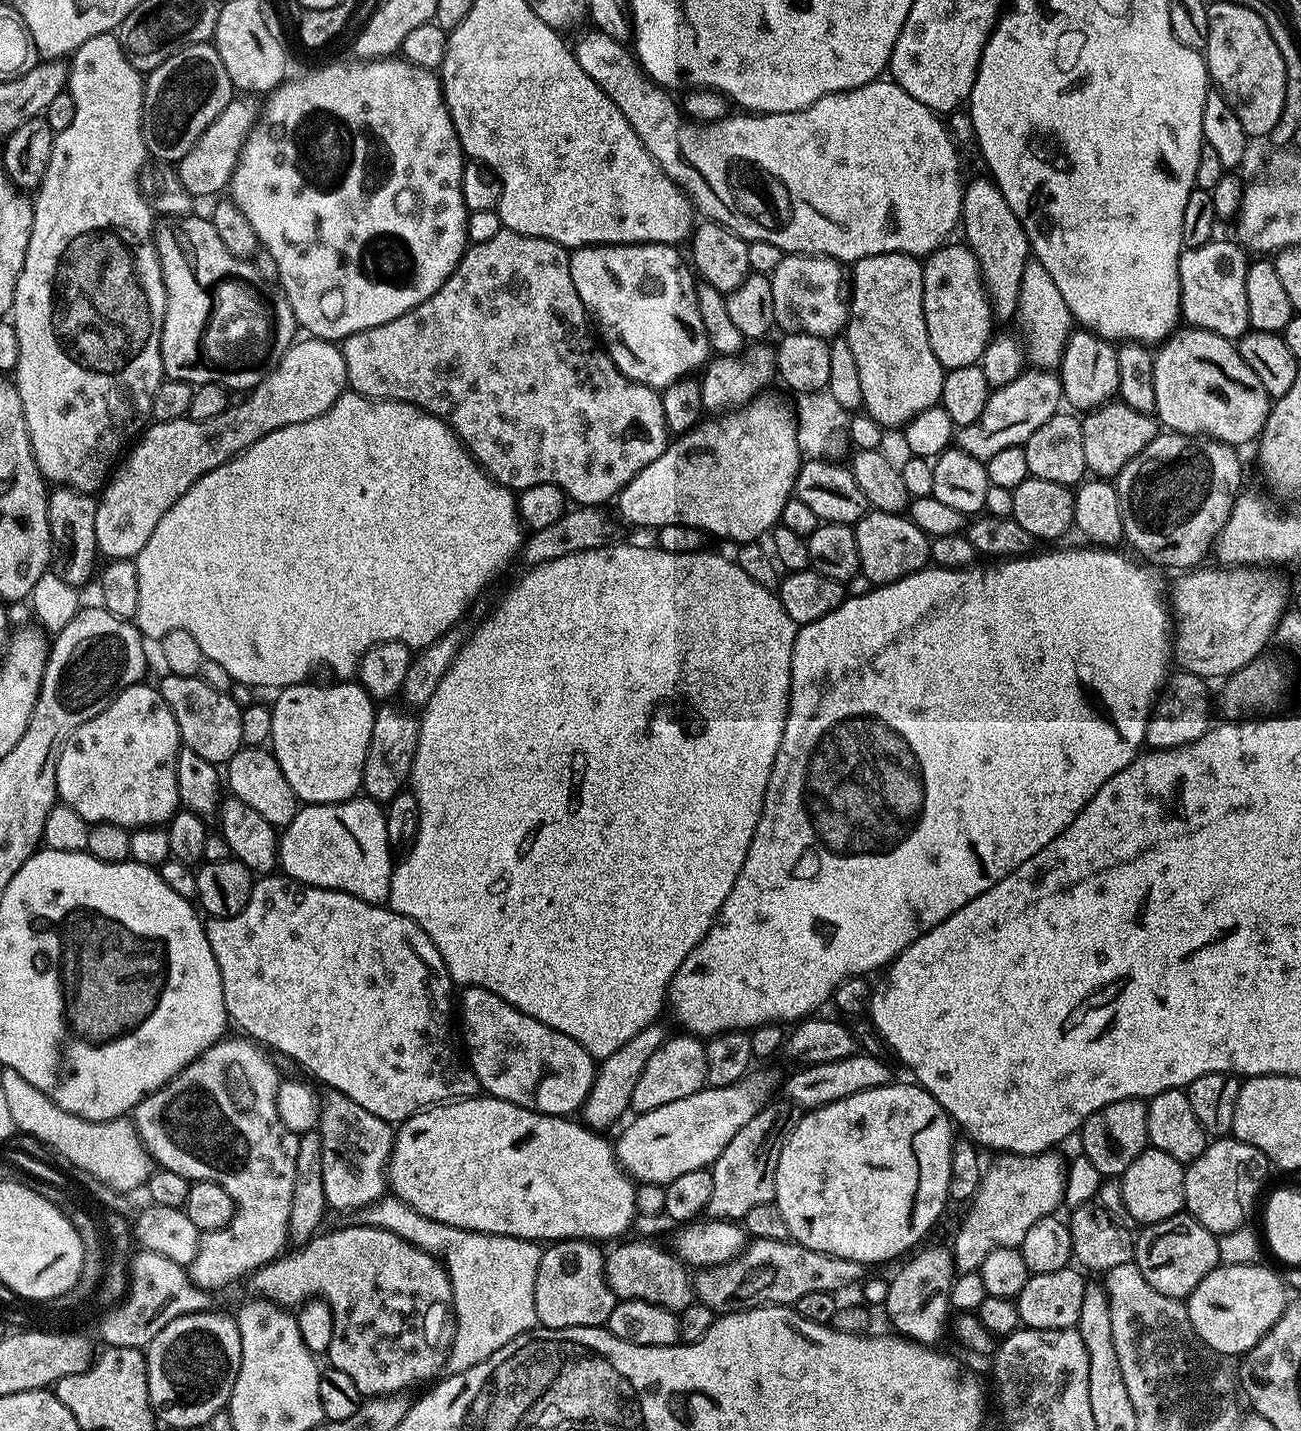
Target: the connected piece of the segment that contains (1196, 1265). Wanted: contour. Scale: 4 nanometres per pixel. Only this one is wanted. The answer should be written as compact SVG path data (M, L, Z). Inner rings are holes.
M1171 1216L1162 1222L1141 1227L1139 1231L1140 1236L1138 1232L1134 1240L1134 1262L1142 1278L1146 1278L1146 1282L1150 1282L1158 1294L1184 1300L1196 1289L1198 1282L1202 1282L1202 1278L1206 1278L1206 1274L1220 1264L1217 1237L1192 1216Z

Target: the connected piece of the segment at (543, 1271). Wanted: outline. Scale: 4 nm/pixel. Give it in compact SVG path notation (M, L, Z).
M557 1240L549 1243L540 1253L538 1278L534 1282L534 1306L539 1327L542 1328L598 1328L607 1325L610 1310L614 1310L617 1298L604 1278L605 1253L599 1252L591 1240Z

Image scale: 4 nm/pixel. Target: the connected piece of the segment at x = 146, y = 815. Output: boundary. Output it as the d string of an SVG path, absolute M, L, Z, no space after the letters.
M141 682L122 690L90 722L82 722L60 745L56 758L56 794L61 805L69 807L89 825L117 824L129 830L167 825L180 808L176 763L182 741L178 722L162 698L159 687Z

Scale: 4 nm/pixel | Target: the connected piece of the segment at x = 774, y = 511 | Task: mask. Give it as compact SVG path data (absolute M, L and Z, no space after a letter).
M768 394L757 395L741 403L735 410L725 411L720 414L725 416L717 420L701 419L689 432L677 435L661 456L654 458L646 470L639 472L621 490L618 497L621 512L640 528L658 530L662 526L681 524L687 528L699 528L709 537L721 536L724 540L736 540L737 545L767 537L780 524L782 506L793 499L802 453L793 405L788 405L780 396L764 395Z

